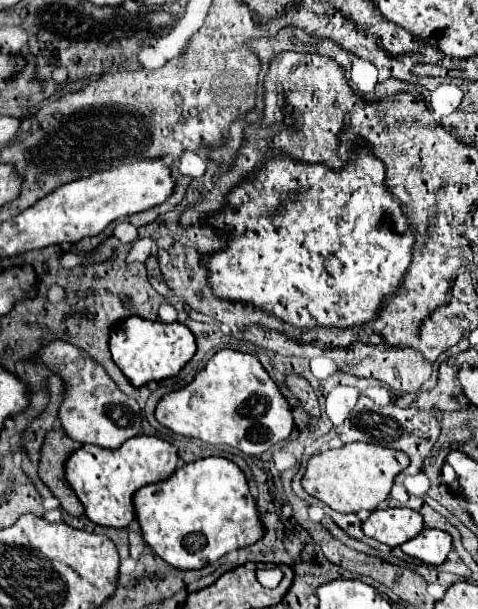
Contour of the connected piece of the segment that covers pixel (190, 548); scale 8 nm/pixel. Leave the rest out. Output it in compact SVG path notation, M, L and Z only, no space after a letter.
M200 458L190 464L178 468L170 478L162 482L154 482L136 490L134 498L134 514L142 528L144 542L168 564L184 570L202 568L206 562L216 562L224 554L250 546L262 538L262 524L258 518L258 510L250 490L246 488L244 472L228 458Z

